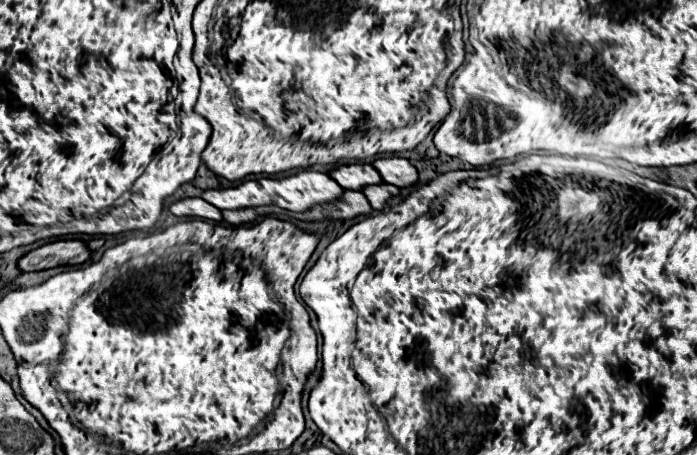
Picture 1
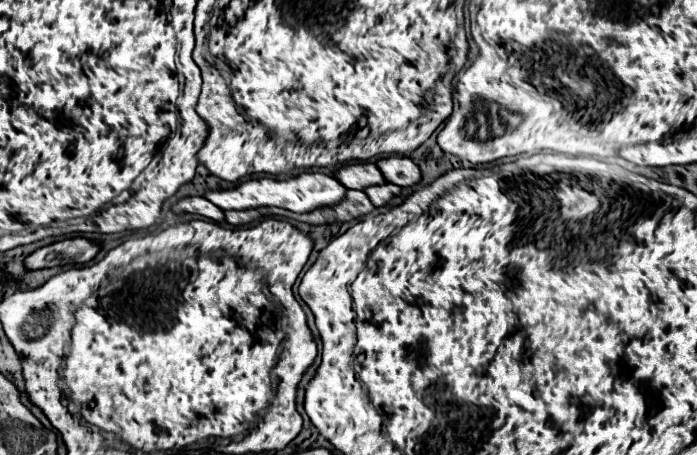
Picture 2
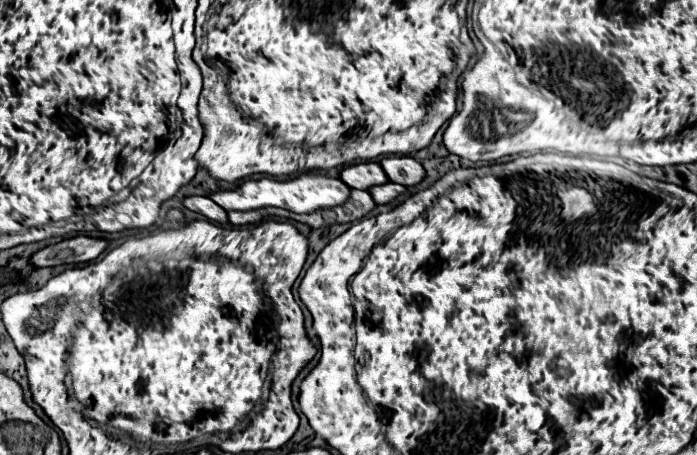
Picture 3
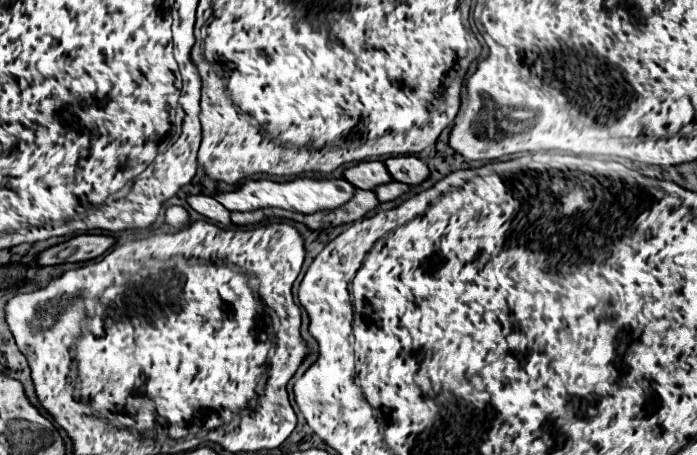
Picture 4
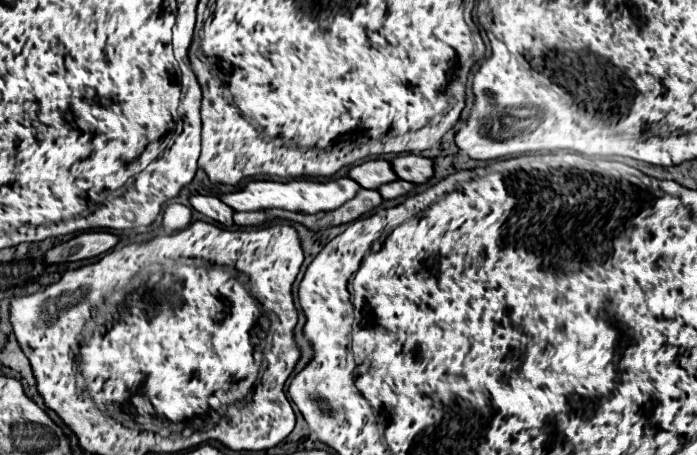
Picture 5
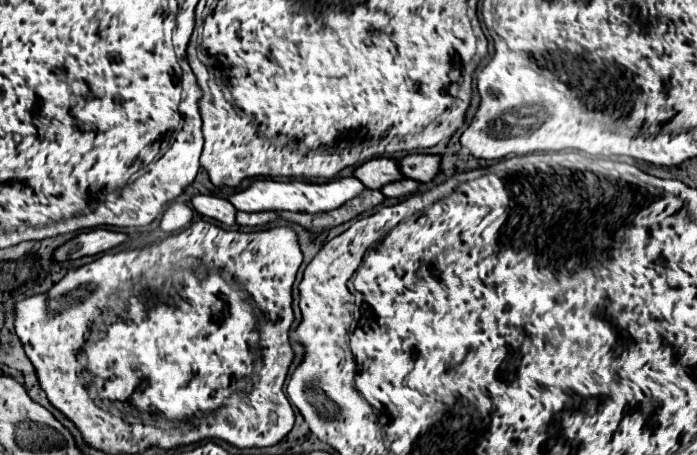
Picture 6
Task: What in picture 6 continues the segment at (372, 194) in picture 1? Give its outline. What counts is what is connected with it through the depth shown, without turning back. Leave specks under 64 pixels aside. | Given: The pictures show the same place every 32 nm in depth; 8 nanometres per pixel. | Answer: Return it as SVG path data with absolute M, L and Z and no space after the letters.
M402 178L402 180L396 180L396 182L392 182L392 184L386 184L386 186L382 188L382 192L384 192L384 196L388 196L388 198L400 198L400 196L414 194L418 188L420 188L420 182L410 180L410 178Z

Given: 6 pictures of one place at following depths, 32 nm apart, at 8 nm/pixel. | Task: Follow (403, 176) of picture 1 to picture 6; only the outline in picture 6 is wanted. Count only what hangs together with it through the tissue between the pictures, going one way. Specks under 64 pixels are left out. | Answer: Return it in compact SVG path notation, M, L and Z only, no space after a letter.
M408 154L400 158L404 176L420 182L432 182L440 172L440 164L442 164L442 156L438 154Z

